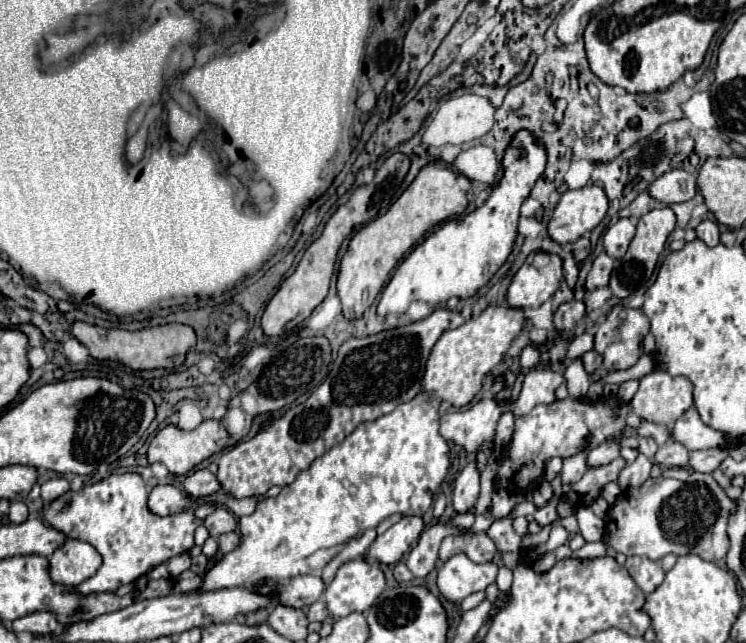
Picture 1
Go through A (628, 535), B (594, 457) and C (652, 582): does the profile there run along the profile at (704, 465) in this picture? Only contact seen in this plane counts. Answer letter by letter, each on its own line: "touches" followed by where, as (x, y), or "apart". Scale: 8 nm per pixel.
A: touches (700, 471)
B: apart
C: apart

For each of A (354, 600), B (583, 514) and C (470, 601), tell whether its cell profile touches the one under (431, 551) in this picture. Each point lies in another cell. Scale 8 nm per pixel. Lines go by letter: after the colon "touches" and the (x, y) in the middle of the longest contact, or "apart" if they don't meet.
A: apart
B: apart
C: apart

